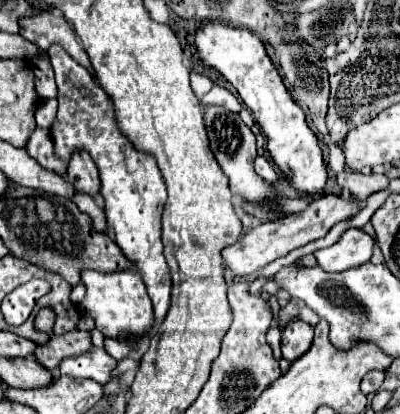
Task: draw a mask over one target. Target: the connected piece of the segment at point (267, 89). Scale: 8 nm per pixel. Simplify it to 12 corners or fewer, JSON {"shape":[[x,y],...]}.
{"shape":[[207,23],[205,65],[241,95],[301,193],[327,173],[315,133],[259,37]]}

